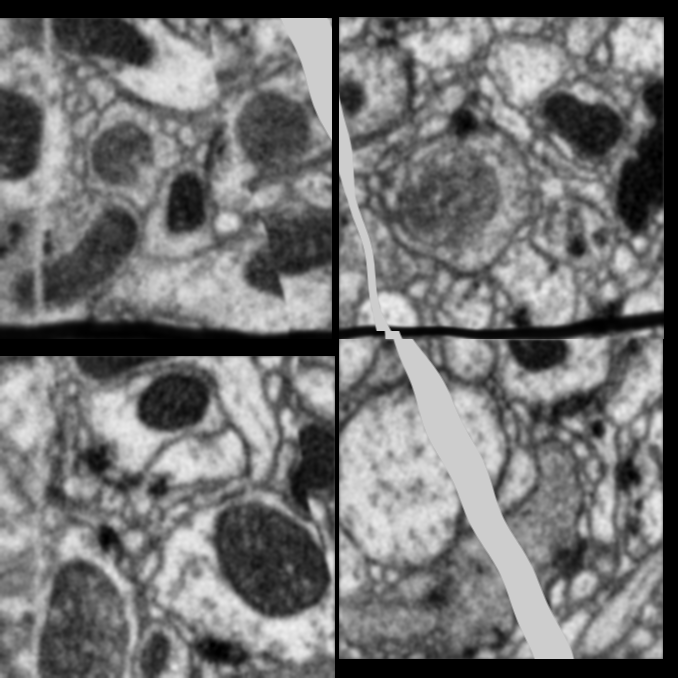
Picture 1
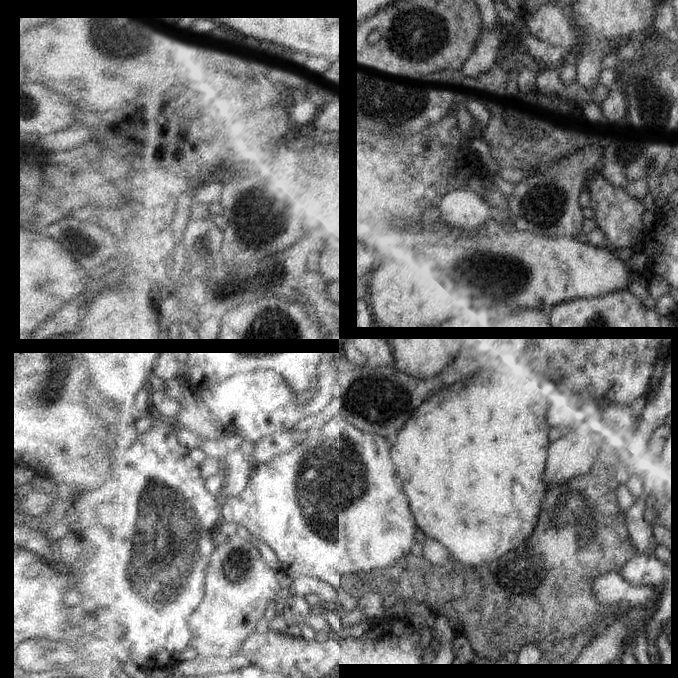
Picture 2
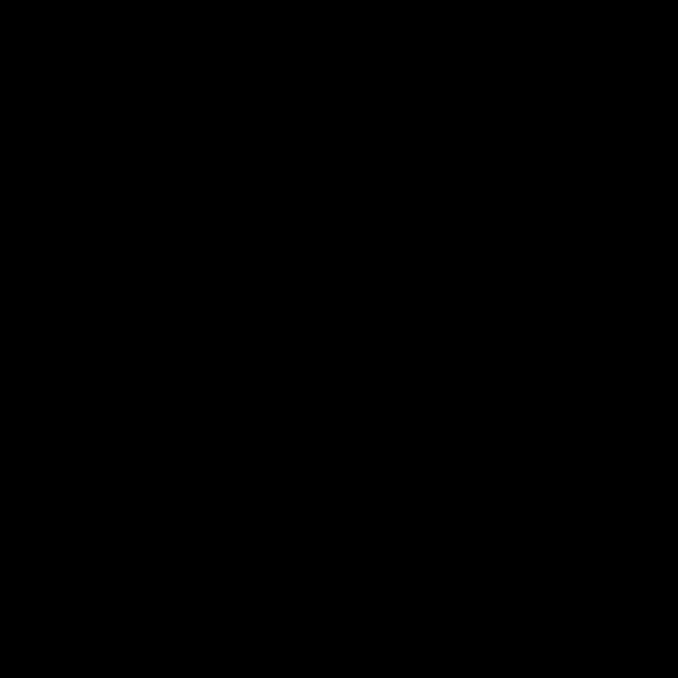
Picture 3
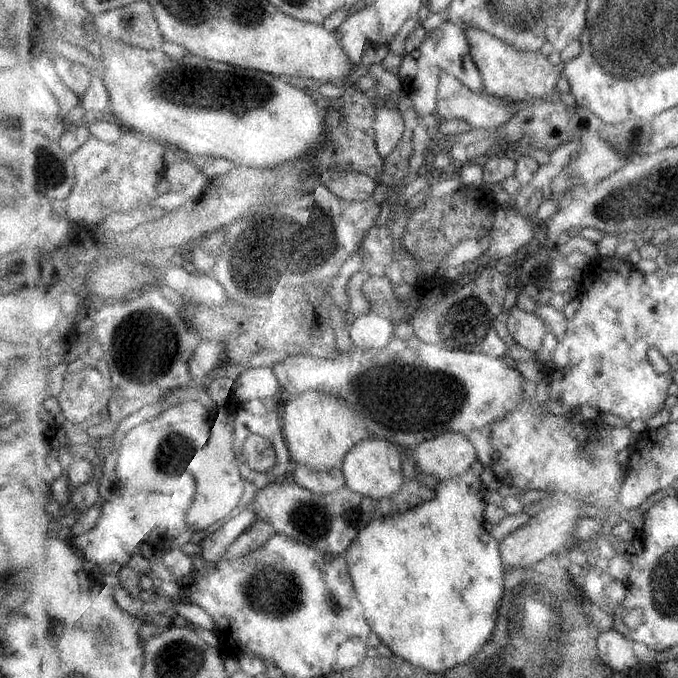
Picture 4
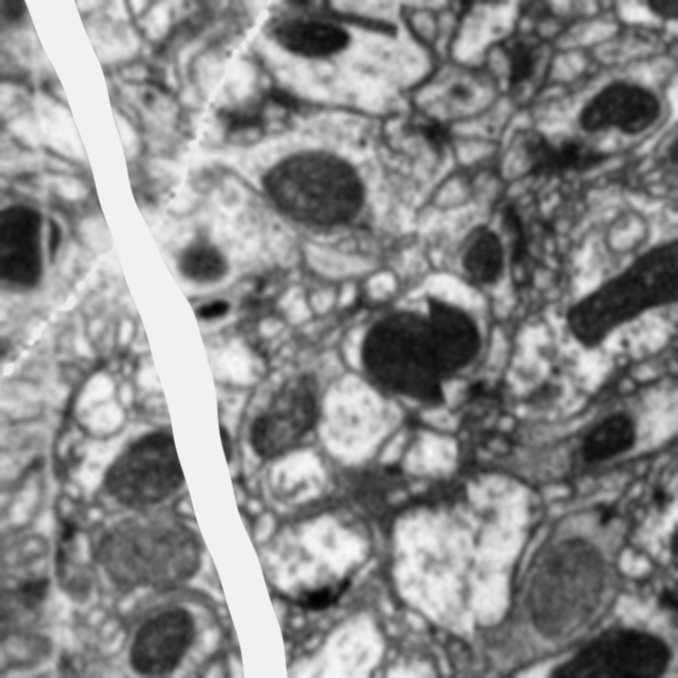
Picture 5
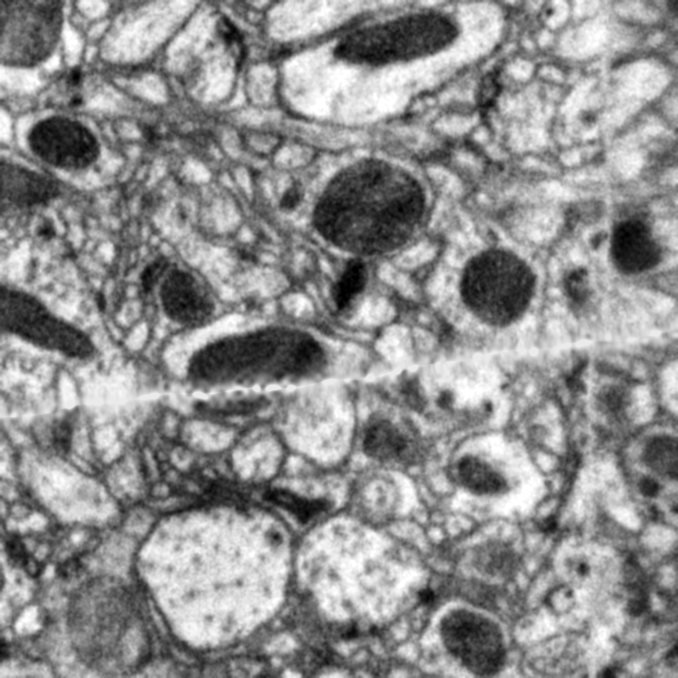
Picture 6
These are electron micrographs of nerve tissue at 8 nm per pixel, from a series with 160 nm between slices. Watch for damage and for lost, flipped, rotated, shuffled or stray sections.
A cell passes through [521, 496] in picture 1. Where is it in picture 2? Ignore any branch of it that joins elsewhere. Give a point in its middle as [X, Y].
[573, 457]

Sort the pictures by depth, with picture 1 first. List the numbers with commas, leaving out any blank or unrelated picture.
1, 2, 4, 6, 5

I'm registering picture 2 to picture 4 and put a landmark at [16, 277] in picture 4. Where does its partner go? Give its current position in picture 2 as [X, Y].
[136, 134]

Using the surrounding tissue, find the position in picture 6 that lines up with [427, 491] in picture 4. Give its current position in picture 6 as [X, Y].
[214, 468]

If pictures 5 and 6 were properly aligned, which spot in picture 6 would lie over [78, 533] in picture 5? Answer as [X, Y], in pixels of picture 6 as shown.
[564, 544]

